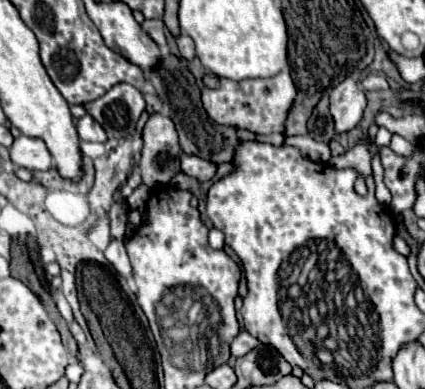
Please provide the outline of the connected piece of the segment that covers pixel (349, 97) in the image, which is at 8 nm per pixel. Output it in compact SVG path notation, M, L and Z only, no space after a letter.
M345 79L331 91L331 115L335 119L335 129L347 133L357 127L367 105L365 91L359 87L359 81Z

